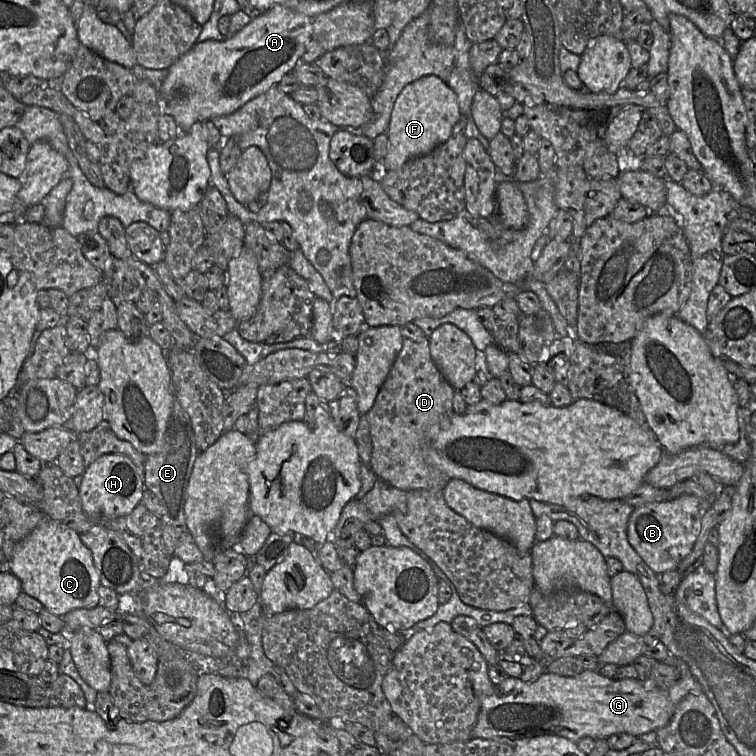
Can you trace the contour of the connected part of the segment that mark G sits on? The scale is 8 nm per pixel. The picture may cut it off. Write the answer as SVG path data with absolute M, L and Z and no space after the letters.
M671 656L662 661L679 670L679 679L667 688L644 686L638 679L609 679L598 670L584 670L575 676L560 676L545 671L533 682L507 677L495 686L494 693L483 699L473 737L492 739L515 747L522 738L558 735L573 742L585 736L607 739L613 734L627 733L636 738L665 727L680 701L702 686L689 666Z

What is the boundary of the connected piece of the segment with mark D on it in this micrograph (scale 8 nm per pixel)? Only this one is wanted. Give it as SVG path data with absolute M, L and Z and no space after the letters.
M427 336L421 341L404 338L402 349L381 386L373 407L365 415L372 440L369 467L378 479L403 491L443 490L451 478L430 462L429 445L440 432L442 419L453 412L454 392L455 389L443 377L431 358Z

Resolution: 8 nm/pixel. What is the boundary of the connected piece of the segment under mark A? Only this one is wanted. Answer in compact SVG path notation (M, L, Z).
M277 4L228 40L194 44L167 69L158 93L160 115L171 115L181 133L187 133L196 122L234 113L293 71L301 62L312 33L313 18Z

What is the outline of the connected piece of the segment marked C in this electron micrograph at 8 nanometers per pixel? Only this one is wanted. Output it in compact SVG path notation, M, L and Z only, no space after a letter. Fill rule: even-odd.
M45 518L16 544L10 572L21 581L22 592L37 599L58 617L74 609L90 609L99 605L101 582L91 551L82 543L80 534L50 518Z

